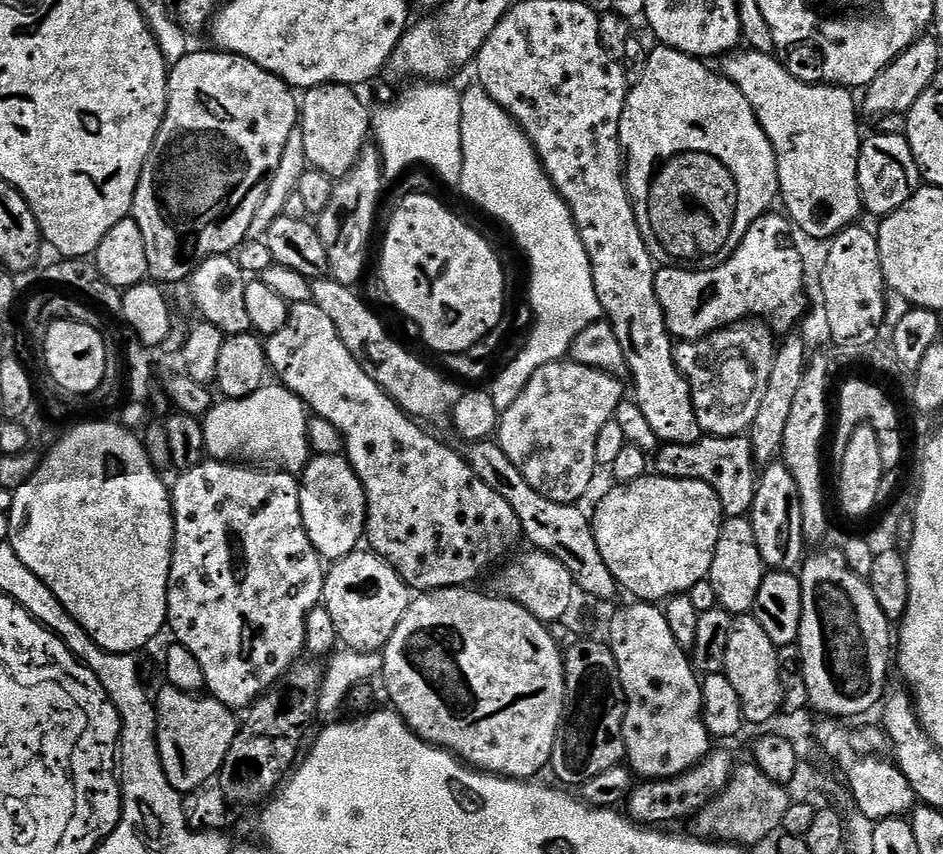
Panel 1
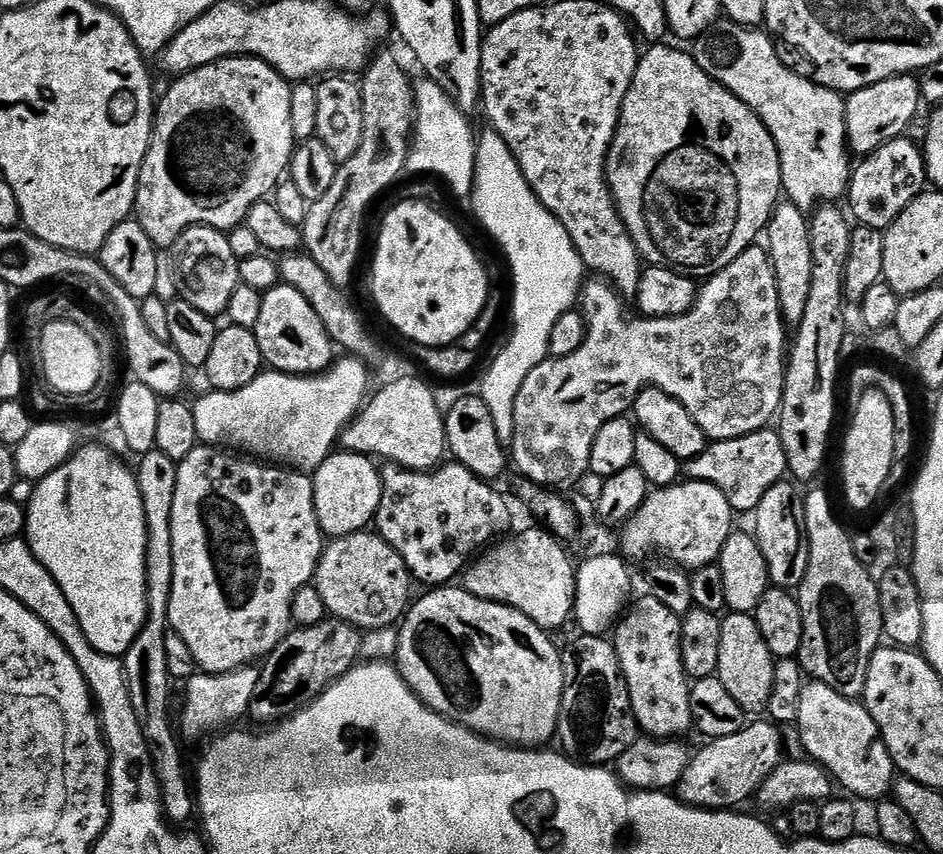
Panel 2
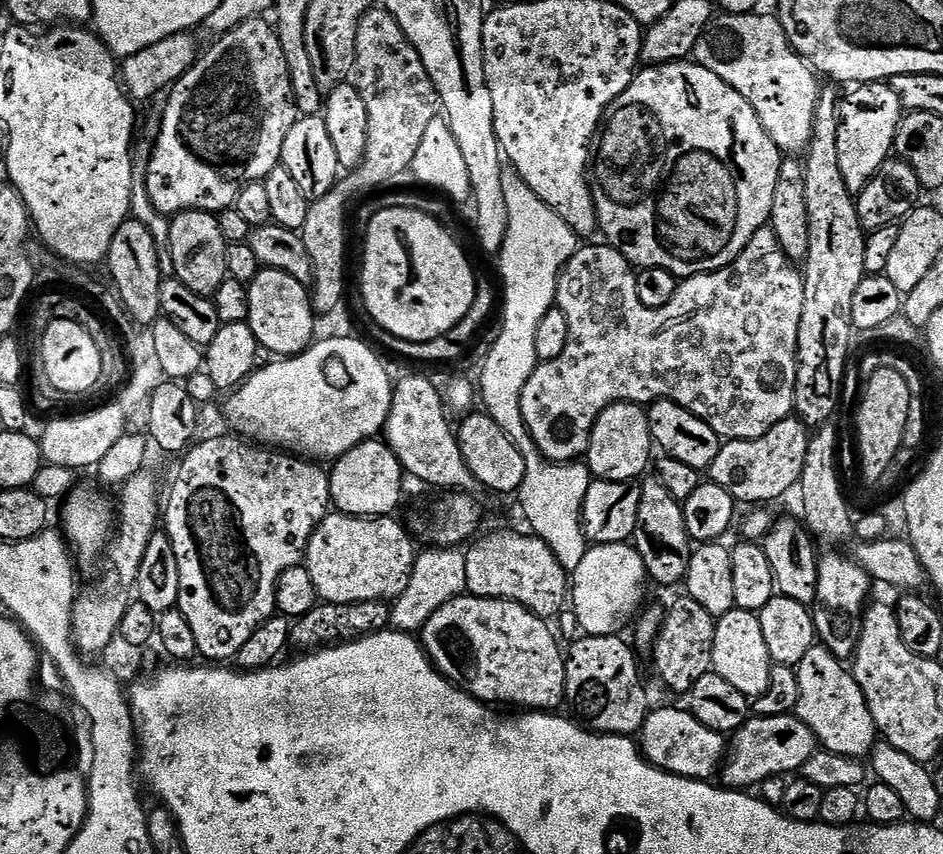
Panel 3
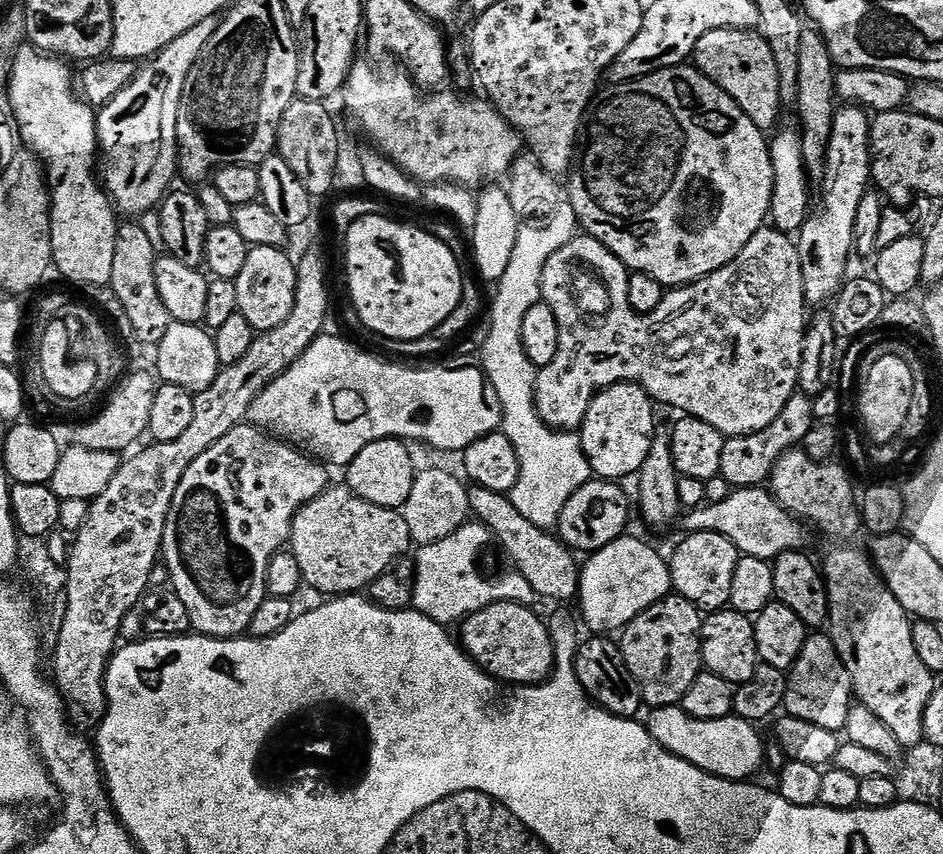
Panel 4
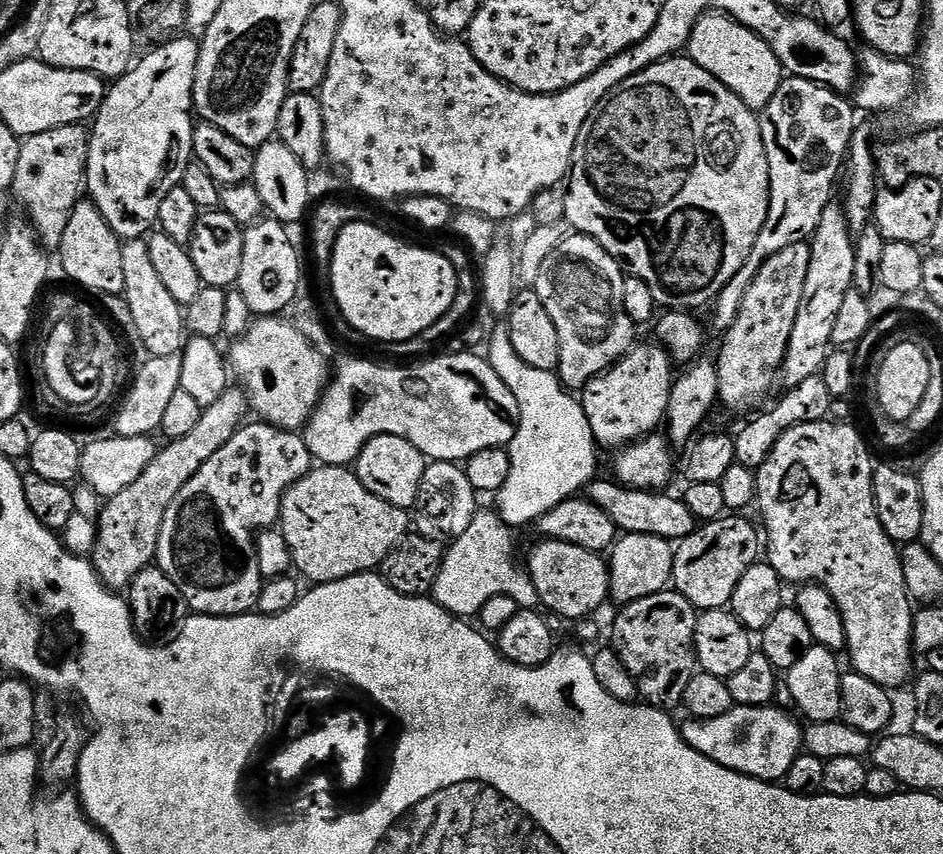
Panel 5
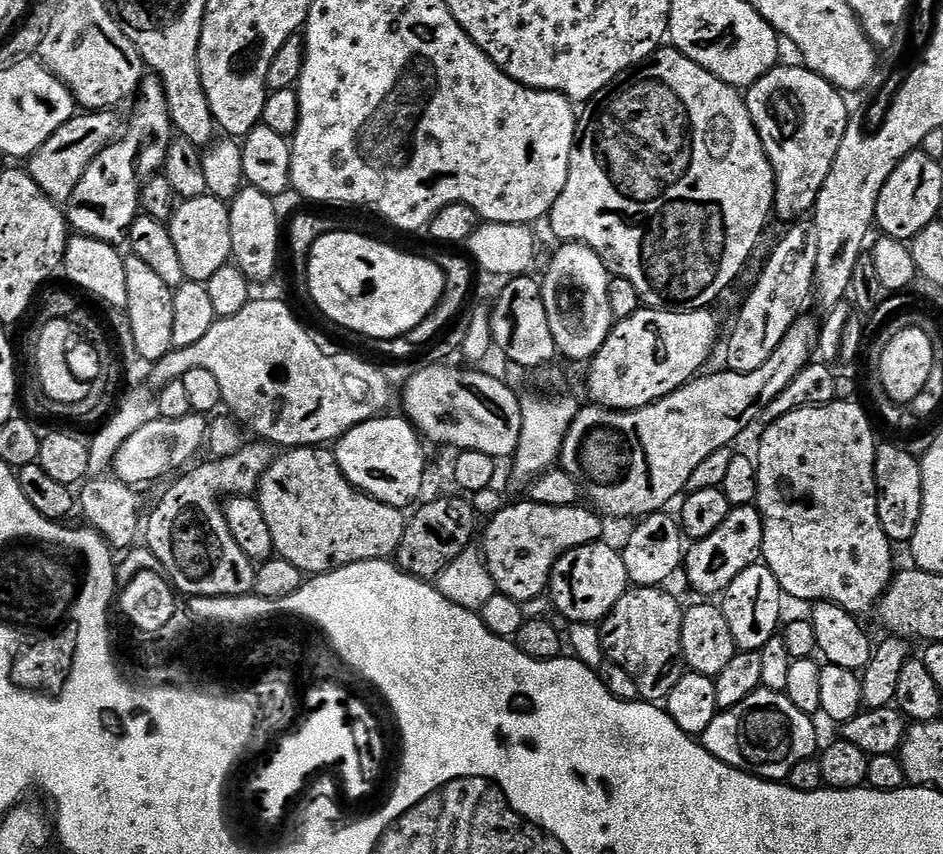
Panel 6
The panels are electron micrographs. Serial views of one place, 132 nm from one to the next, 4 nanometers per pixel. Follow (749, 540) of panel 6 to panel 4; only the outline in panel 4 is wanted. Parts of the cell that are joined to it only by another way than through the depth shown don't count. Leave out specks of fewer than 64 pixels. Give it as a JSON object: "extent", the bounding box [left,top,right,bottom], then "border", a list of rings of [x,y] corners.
{"extent":[670,532,741,613],"border":[[[693,532],[683,538],[685,540],[677,546],[676,553],[670,556],[673,589],[697,608],[709,613],[727,609],[730,586],[734,586],[734,570],[741,557],[739,550],[730,538],[722,538],[722,534],[713,532]]]}

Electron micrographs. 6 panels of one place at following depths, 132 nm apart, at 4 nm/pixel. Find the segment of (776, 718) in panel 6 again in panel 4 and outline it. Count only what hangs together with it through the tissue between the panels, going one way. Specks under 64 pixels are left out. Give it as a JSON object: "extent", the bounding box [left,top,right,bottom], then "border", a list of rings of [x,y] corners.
{"extent":[646,705,764,782],"border":[[[676,705],[655,708],[649,715],[646,727],[665,752],[690,762],[711,776],[744,782],[753,777],[751,775],[759,770],[764,760],[764,744],[755,729],[757,727],[735,714],[706,721],[692,717],[681,705]]]}

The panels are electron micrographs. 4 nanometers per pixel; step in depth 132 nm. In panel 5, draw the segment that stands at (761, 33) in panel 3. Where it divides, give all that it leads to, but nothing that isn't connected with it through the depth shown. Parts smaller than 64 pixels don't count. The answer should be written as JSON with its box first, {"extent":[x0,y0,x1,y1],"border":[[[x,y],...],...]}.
{"extent":[686,12,786,110],"border":[[[719,12],[701,16],[690,34],[686,52],[694,63],[702,66],[702,70],[714,74],[718,82],[725,84],[746,107],[753,110],[763,110],[786,78],[784,67],[778,58],[774,58],[774,50],[770,50],[758,34]]]}

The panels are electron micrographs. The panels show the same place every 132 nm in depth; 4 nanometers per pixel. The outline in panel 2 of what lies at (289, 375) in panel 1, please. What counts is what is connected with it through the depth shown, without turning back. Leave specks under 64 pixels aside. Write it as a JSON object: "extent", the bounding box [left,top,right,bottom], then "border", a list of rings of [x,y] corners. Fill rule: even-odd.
{"extent":[254,282,512,586],"border":[[[283,282],[263,293],[263,297],[262,314],[258,314],[254,331],[265,365],[278,372],[287,372],[290,376],[314,376],[327,372],[334,363],[334,345],[332,337],[322,326],[322,318],[314,314],[314,306],[310,306],[298,290]],[[444,462],[431,472],[388,466],[383,469],[382,479],[384,489],[375,531],[402,554],[413,581],[428,584],[424,586],[455,581],[452,579],[468,568],[473,557],[493,543],[492,536],[503,537],[512,524],[508,504],[492,489],[493,485],[461,464]]]}

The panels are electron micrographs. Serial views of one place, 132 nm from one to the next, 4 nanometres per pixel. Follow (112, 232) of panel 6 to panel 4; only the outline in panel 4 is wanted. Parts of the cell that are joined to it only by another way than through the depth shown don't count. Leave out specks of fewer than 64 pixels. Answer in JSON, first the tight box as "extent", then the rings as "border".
{"extent":[96,16,220,218],"border":[[[211,16],[206,22],[198,22],[198,26],[186,30],[186,34],[174,38],[170,46],[151,57],[132,81],[99,109],[96,117],[100,143],[98,172],[105,192],[113,205],[123,215],[124,212],[128,215],[125,217],[140,218],[152,207],[153,211],[173,187],[172,179],[177,179],[180,163],[178,110],[182,90],[186,78],[190,78],[190,70],[194,70],[194,62],[198,62],[206,42],[214,38],[214,30],[218,30],[219,25],[220,20]]]}

